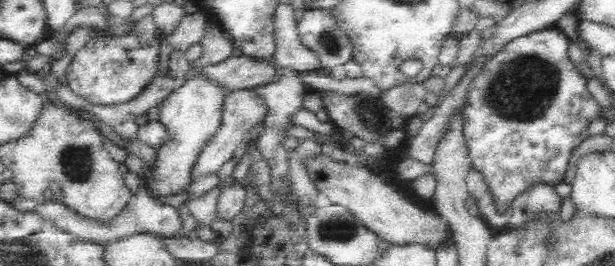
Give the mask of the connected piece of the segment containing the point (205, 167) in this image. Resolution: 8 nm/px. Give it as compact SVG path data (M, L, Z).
M247 89L230 92L224 96L220 126L214 131L214 135L210 136L205 148L202 149L195 169L195 179L203 175L212 175L219 172L222 162L232 158L235 149L245 134L257 123L264 121L265 108L266 106L262 100L250 94Z

